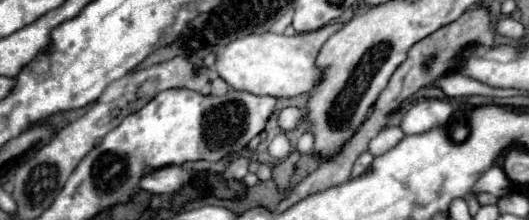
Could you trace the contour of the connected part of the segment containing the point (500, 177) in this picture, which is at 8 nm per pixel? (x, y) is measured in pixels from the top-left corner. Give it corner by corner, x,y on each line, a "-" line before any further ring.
490,167
488,171
484,171
480,175
480,179
476,179
476,185
472,187
474,195
480,193
492,193
494,197
504,197
510,189
510,181
506,177
506,173
500,167

